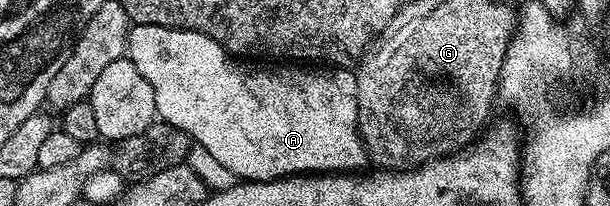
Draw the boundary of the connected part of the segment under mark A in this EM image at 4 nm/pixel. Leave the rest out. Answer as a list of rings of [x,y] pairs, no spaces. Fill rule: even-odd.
[[[133,25],[125,40],[125,51],[131,63],[139,67],[139,75],[151,83],[151,91],[155,91],[155,107],[157,116],[167,125],[179,127],[196,144],[203,146],[227,171],[231,171],[241,181],[280,181],[283,177],[298,175],[320,175],[323,173],[356,174],[367,165],[365,144],[361,142],[361,132],[357,126],[357,75],[349,67],[302,67],[297,63],[285,63],[282,69],[248,69],[248,64],[234,59],[224,47],[215,43],[215,39],[207,39],[207,35],[187,31],[186,29],[168,29],[154,25]]]

